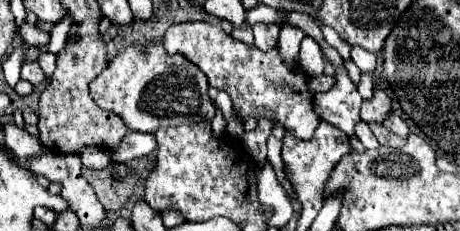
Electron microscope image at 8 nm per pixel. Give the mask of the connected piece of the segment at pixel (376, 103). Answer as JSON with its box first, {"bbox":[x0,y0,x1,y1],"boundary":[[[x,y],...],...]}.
{"bbox":[361,87,391,123],"boundary":[[[375,87],[375,95],[371,101],[363,101],[361,107],[361,119],[365,123],[381,123],[391,111],[391,99],[385,95],[385,91],[381,91],[379,87]]]}

